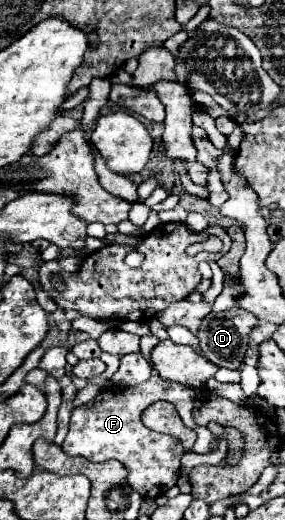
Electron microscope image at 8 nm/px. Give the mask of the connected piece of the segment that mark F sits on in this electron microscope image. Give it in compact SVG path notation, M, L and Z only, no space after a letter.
M153 373L149 381L135 387L107 387L97 399L73 409L69 433L61 445L63 451L69 455L81 455L89 461L117 459L129 469L129 485L137 493L141 493L143 497L157 497L165 493L179 479L179 461L185 449L179 439L155 433L141 423L141 411L147 409L155 399L173 399L173 405L177 407L183 423L195 425L191 417L195 393L187 385L165 381L157 373Z

